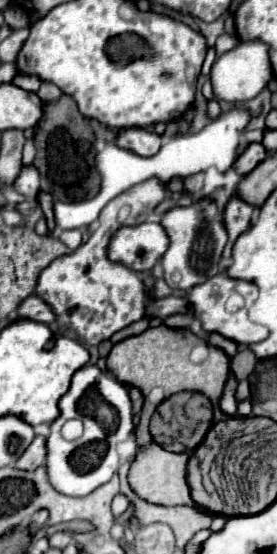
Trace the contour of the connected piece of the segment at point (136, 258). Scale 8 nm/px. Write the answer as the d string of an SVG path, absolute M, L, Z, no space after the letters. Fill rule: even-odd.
M160 223L120 227L108 243L108 259L132 271L150 271L168 249L168 235Z

